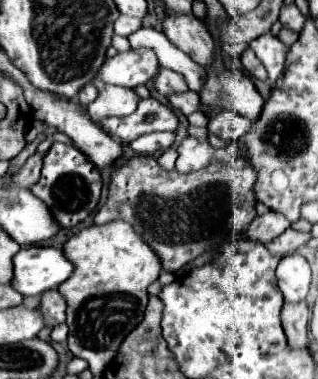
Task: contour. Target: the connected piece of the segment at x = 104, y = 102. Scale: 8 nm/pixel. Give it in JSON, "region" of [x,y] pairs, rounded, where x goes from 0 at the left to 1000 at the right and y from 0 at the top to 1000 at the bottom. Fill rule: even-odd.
{"region":[[[308,201],[289,216],[308,232],[308,259],[270,280],[270,296],[289,311],[289,322],[308,327],[314,317],[346,306],[403,306],[428,290],[440,259],[421,243],[421,232],[340,227],[314,216]]]}

